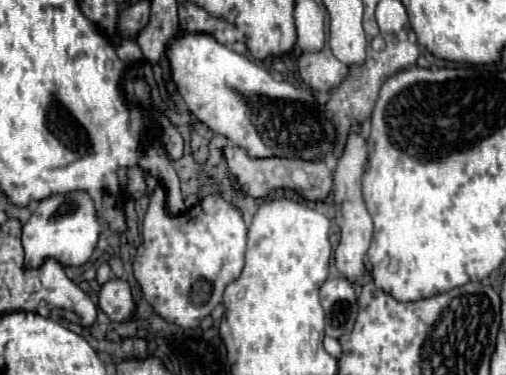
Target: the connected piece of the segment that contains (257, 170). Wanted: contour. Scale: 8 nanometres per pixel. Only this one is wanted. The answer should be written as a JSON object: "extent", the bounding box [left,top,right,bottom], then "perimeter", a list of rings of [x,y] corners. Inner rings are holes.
{"extent":[226,145,332,201],"perimeter":[[[228,145],[226,147],[226,159],[230,171],[236,175],[238,183],[242,185],[242,191],[252,195],[252,197],[264,197],[276,187],[288,187],[296,189],[302,197],[312,199],[312,201],[322,201],[332,189],[332,173],[328,171],[324,161],[302,161],[302,159],[280,159],[280,157],[266,157],[266,159],[256,159],[250,157],[242,147]]]}

